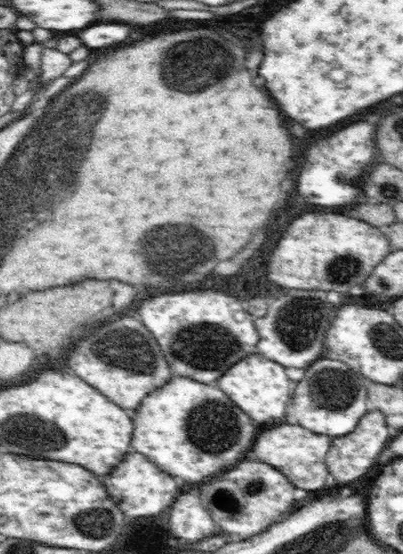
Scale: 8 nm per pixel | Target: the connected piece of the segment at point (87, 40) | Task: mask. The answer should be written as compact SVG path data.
M108 22L97 23L95 26L78 30L77 32L56 32L60 36L67 34L76 34L82 44L88 49L106 48L106 46L114 46L120 42L128 42L128 40L138 40L140 34L126 24L108 24Z

